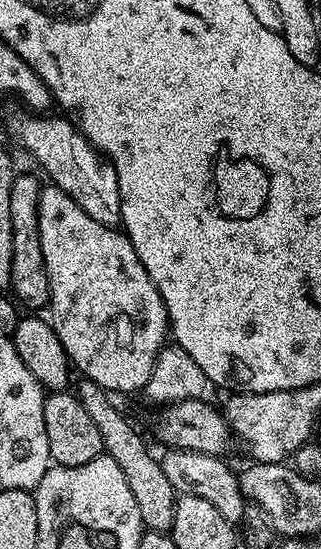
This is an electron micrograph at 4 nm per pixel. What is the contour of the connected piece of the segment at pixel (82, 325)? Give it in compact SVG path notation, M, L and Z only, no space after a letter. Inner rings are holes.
M56 186L42 187L39 198L39 242L43 246L43 262L47 262L49 279L48 311L53 311L51 323L63 350L69 356L70 365L81 371L84 379L95 382L106 392L140 393L151 378L155 358L167 343L169 315L163 298L151 282L135 246L129 237L117 228L95 222L87 210L80 208L66 192Z

